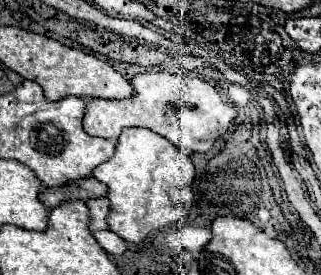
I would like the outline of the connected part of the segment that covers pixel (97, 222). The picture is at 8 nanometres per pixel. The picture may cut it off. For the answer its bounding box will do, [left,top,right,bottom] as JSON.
[85,198,109,232]

